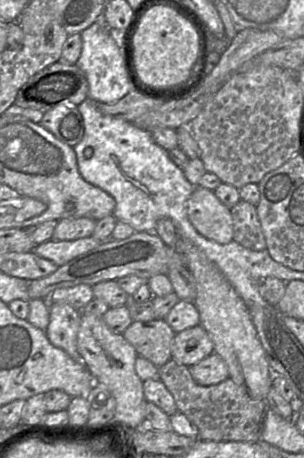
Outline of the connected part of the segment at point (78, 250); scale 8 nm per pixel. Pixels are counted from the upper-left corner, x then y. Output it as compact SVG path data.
M93 236L67 241L49 240L36 245L33 251L38 256L52 261L59 267L96 248L103 242Z

